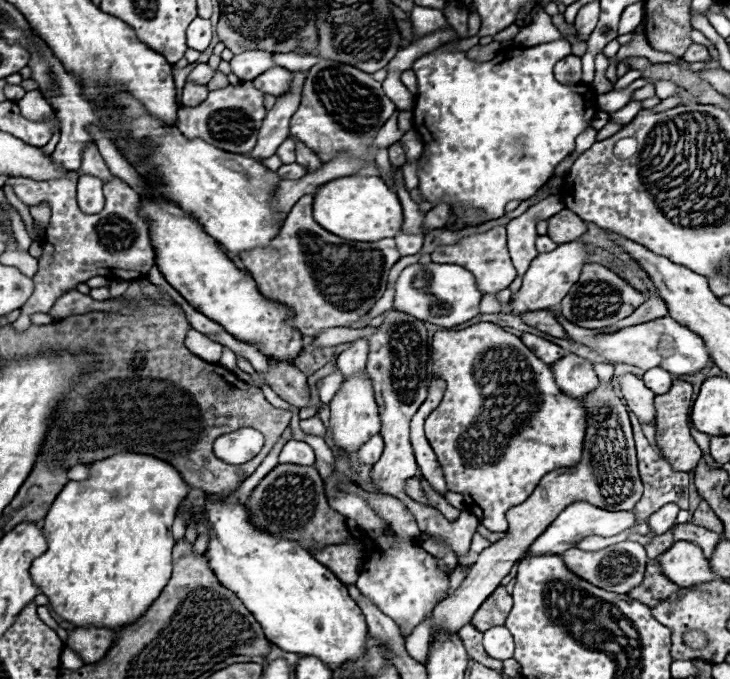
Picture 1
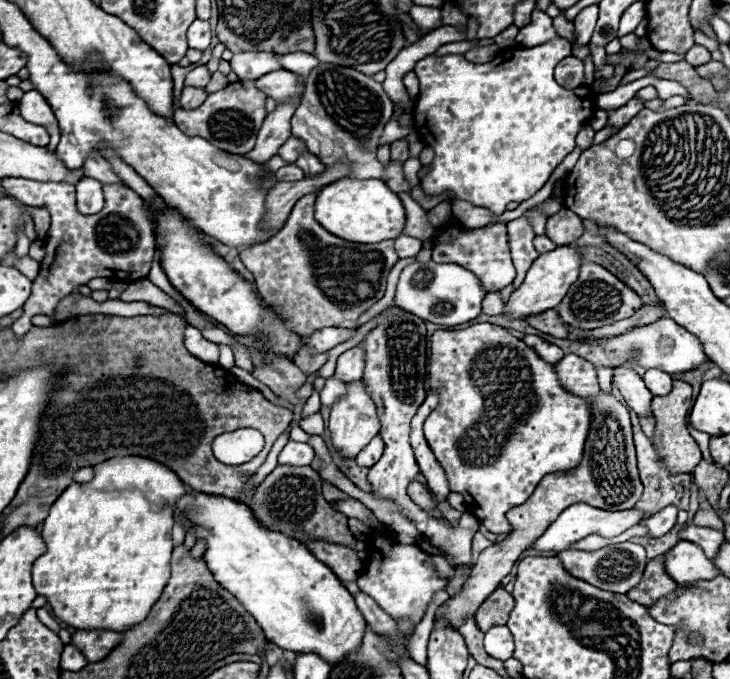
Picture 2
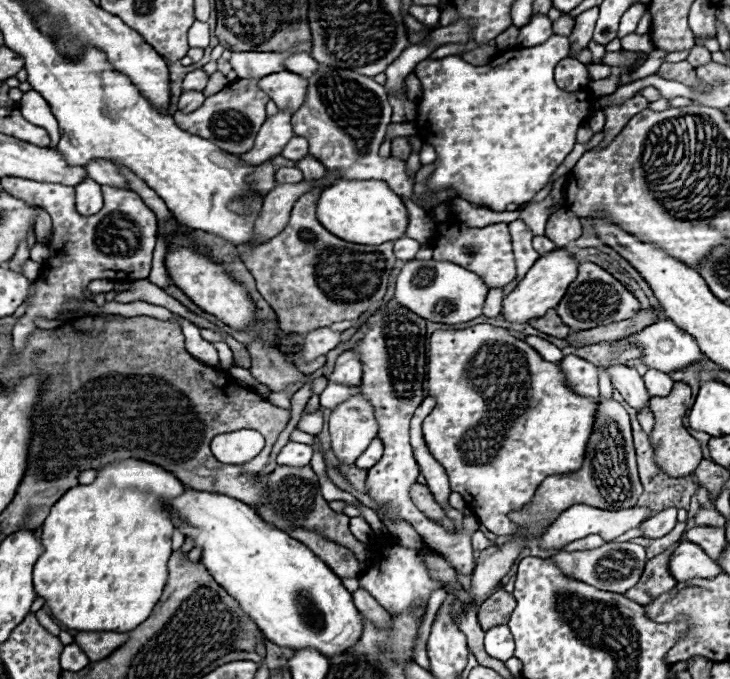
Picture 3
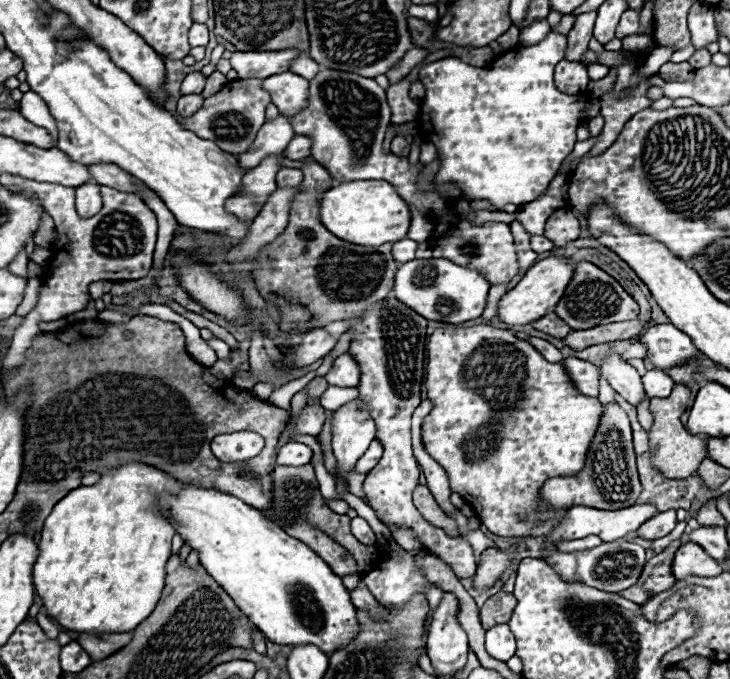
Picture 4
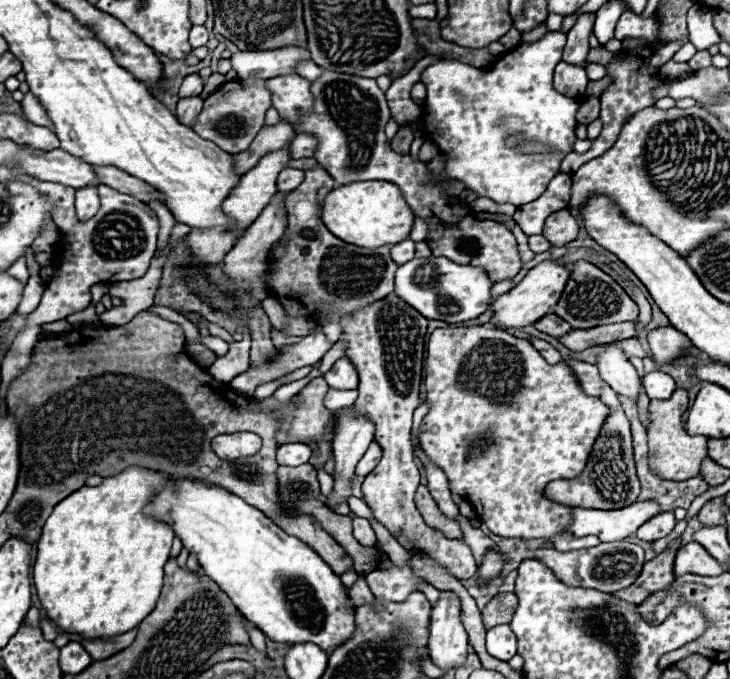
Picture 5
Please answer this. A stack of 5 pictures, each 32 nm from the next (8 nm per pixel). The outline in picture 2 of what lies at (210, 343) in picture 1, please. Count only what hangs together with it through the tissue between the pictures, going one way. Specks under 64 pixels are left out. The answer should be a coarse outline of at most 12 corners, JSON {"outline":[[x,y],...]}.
{"outline":[[186,326],[186,348],[196,358],[218,364],[220,346]]}

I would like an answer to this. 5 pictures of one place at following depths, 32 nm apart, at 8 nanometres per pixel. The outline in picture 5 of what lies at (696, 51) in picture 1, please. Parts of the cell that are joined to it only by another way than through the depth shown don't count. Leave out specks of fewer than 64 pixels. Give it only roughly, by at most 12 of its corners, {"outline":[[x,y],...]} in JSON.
{"outline":[[698,50],[690,60],[692,70],[710,66],[708,50]]}

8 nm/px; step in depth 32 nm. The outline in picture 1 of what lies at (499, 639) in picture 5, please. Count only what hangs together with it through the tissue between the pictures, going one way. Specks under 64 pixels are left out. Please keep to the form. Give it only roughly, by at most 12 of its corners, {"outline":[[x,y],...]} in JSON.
{"outline":[[492,626],[482,640],[488,656],[508,660],[514,652],[512,634]]}

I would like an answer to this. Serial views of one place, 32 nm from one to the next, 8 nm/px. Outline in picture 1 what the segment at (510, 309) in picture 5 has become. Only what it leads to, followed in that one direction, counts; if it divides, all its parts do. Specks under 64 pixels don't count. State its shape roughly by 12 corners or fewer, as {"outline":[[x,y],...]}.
{"outline":[[582,240],[538,254],[512,312],[558,306],[588,264]]}

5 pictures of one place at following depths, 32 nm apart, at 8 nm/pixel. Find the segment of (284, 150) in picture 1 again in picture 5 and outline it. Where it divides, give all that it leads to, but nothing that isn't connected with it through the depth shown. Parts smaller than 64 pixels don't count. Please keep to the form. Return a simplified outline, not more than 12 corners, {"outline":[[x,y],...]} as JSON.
{"outline":[[298,134],[290,142],[292,158],[310,158],[316,138]]}

